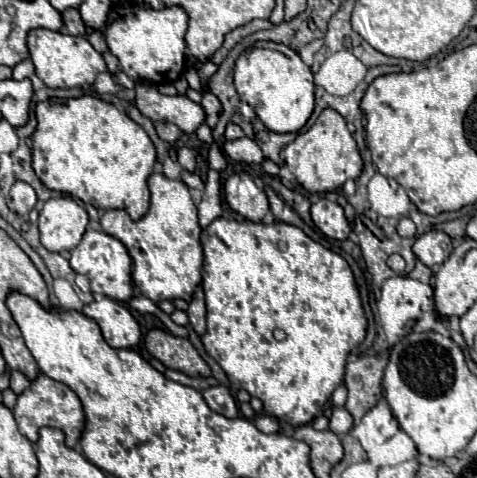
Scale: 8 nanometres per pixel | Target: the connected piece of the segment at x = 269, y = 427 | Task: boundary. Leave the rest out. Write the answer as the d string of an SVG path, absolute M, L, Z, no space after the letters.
M256 415L254 419L254 425L262 431L262 433L278 433L278 421L270 415Z

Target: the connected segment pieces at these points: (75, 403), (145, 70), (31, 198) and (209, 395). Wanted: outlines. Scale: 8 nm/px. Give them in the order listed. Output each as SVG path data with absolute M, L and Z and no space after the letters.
M40 375L36 381L30 383L30 387L22 395L18 395L18 401L14 407L14 419L18 423L20 433L28 437L32 443L38 441L38 429L42 427L62 429L72 441L80 441L82 429L84 429L84 409L78 395L64 383L58 383L46 375Z
M118 7L110 13L104 29L104 37L112 55L118 57L120 69L132 81L150 81L150 83L172 83L186 69L186 35L188 15L182 7L168 9L150 9L150 7Z
M24 181L14 183L12 189L10 189L10 209L24 217L34 209L34 205L36 205L34 189Z
M214 385L214 387L204 389L202 395L204 395L204 399L206 399L206 403L208 403L208 407L210 407L212 411L218 411L220 415L224 415L224 417L228 417L228 419L234 419L234 417L240 415L240 413L238 413L238 403L236 403L236 399L230 395L228 387L224 387L224 385Z

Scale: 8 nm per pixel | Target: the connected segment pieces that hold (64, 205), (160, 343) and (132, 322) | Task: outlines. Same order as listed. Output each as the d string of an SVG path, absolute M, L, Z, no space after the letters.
M72 197L48 199L38 217L40 241L48 251L72 251L88 225L88 213Z
M152 329L144 343L148 353L162 361L168 369L180 371L188 377L210 377L210 367L188 339L174 337L162 329Z
M104 297L102 301L92 301L90 305L84 305L82 313L98 323L110 347L130 349L138 345L142 335L140 327L136 319L130 315L130 311L124 309L120 303Z

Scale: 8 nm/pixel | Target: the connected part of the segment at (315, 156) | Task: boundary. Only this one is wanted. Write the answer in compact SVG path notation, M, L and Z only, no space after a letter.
M330 107L320 113L316 123L306 133L298 135L292 143L284 147L282 159L286 167L294 173L296 181L310 193L334 191L342 187L348 179L358 179L362 173L362 159L356 141L350 135L344 117Z

